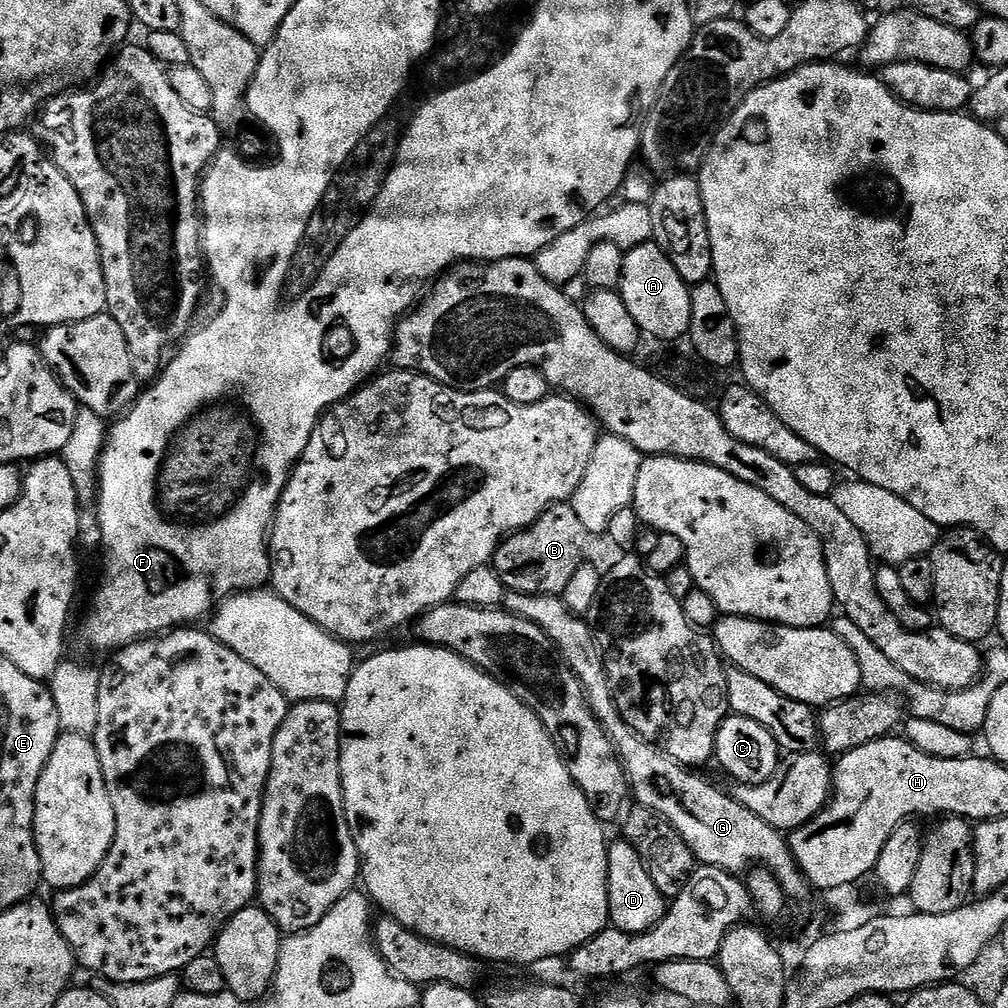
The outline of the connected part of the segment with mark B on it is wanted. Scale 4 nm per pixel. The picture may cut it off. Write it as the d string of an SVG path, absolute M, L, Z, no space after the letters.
M571 503L553 504L530 527L503 540L490 564L504 577L508 592L563 597L570 578L574 578L580 565L585 563L588 540L590 534L586 526L582 526L578 514L574 514Z

